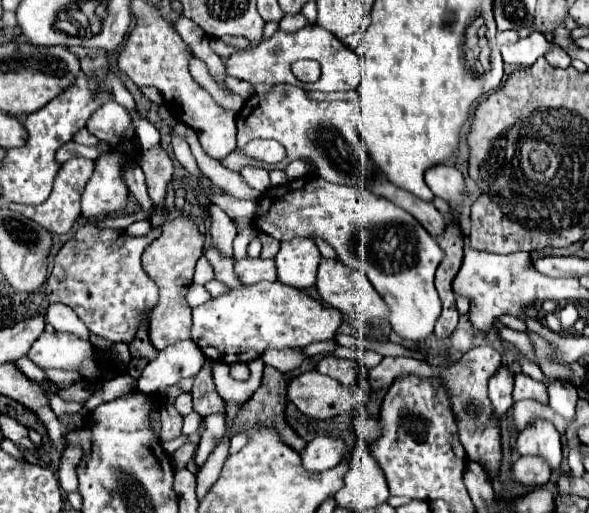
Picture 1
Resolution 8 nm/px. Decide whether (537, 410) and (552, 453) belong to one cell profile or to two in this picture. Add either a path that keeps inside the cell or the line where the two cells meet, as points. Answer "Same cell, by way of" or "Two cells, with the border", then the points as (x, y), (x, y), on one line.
Two cells, with the border (520, 432), (522, 432), (531, 422), (534, 422), (536, 419), (544, 418), (550, 420), (557, 427), (557, 430), (561, 433), (561, 435)

